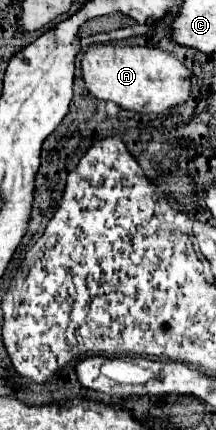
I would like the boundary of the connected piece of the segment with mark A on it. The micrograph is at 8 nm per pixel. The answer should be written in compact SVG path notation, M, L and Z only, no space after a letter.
M95 44L83 54L81 72L87 90L95 98L115 102L123 110L159 114L191 96L189 70L175 56L151 46Z

